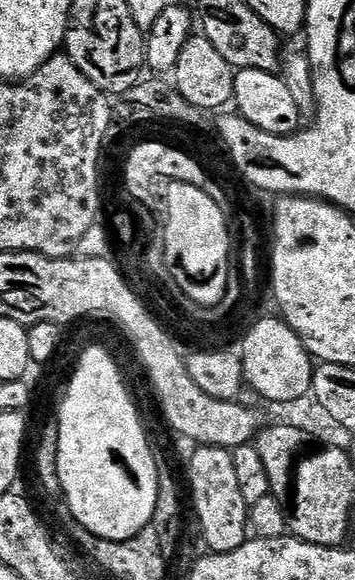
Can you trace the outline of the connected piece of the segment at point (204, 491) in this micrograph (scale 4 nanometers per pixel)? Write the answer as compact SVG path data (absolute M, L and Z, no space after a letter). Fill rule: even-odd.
M200 445L191 461L186 462L187 477L191 480L191 497L199 516L203 541L212 553L237 551L249 540L249 507L241 496L241 487L231 458L232 450L221 446Z

